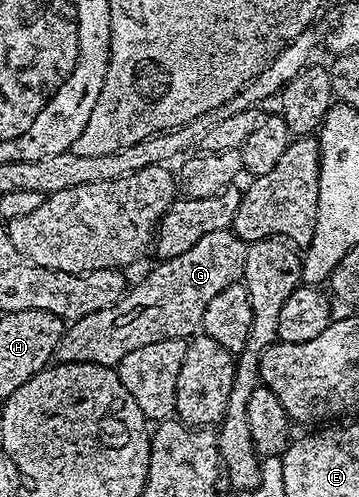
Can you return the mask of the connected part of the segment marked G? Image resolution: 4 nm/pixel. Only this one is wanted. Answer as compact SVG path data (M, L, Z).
M232 229L207 232L207 236L187 248L183 256L158 261L158 266L138 286L126 289L113 306L68 323L57 345L56 361L90 362L113 368L127 352L143 348L143 344L155 344L168 338L192 338L201 330L203 308L207 308L223 288L242 277L246 249L246 243Z

